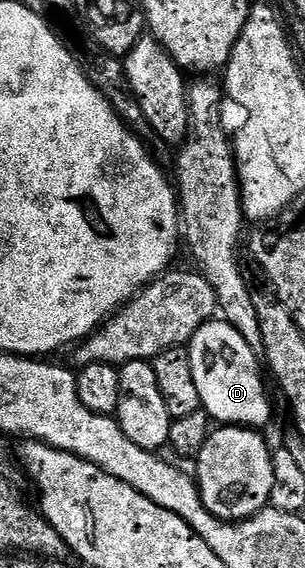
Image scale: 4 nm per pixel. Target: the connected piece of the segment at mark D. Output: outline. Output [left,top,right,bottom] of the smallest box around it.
[188,319,270,427]

